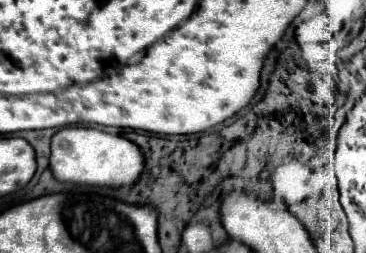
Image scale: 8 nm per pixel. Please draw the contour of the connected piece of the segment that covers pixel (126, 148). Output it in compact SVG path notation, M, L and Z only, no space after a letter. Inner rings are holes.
M69 126L62 128L51 139L50 169L58 181L66 183L124 187L132 185L132 181L140 177L144 157L132 141L104 133L100 127Z

